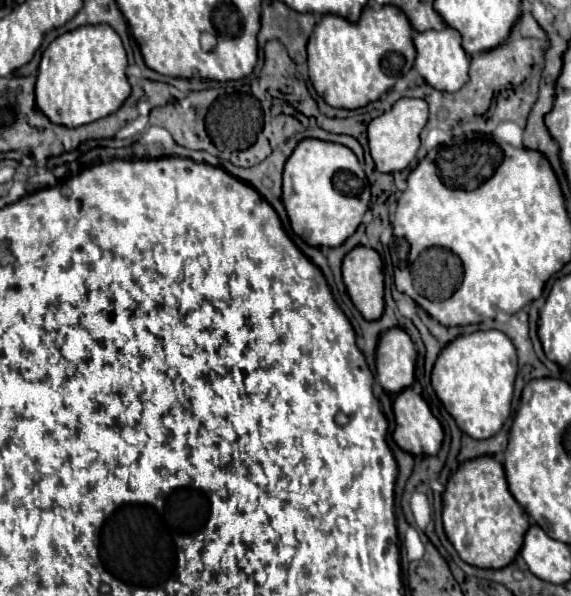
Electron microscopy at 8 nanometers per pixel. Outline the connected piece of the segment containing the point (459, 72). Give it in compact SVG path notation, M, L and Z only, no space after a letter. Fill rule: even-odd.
M445 26L443 30L419 32L415 34L413 44L417 48L415 68L435 90L457 92L465 82L469 82L469 56L461 46L461 34L457 30Z

